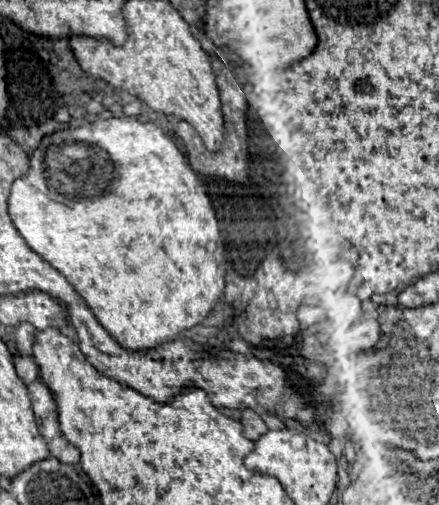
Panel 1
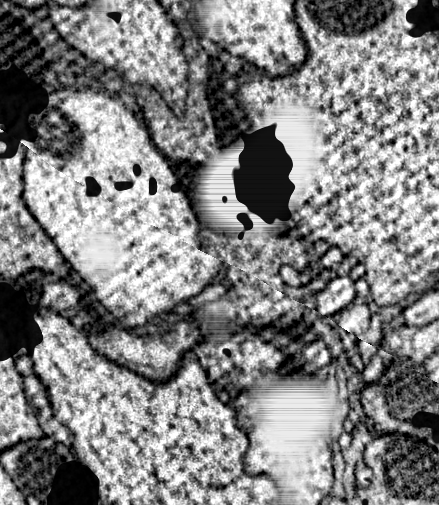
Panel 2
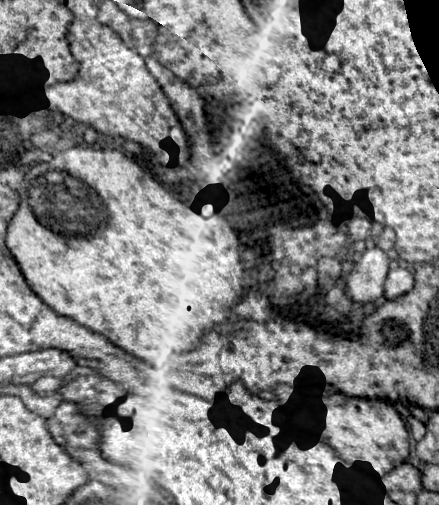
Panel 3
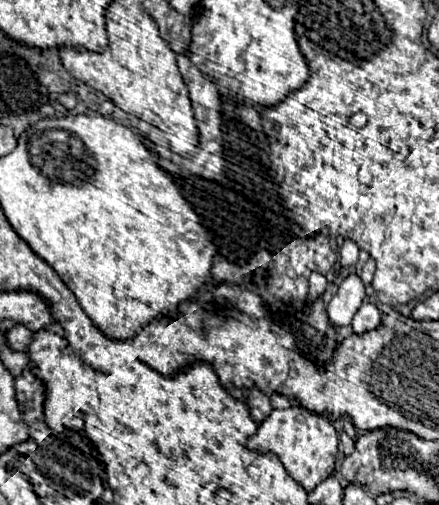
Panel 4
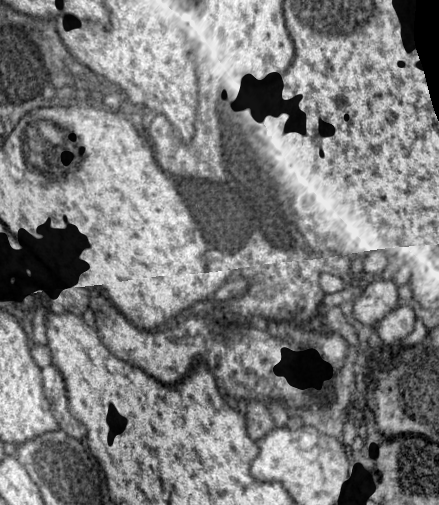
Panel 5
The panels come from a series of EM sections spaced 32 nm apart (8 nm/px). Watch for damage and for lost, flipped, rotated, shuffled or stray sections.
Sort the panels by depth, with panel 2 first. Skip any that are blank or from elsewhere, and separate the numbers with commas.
2, 5, 1, 4, 3

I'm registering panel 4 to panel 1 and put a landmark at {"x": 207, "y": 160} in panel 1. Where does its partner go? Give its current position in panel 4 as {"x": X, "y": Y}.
{"x": 178, "y": 162}

